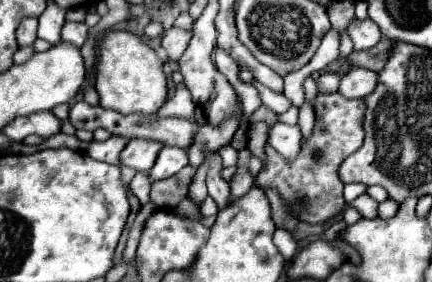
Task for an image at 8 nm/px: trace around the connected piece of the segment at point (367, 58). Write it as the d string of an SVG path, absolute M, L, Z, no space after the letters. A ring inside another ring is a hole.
M383 38L377 46L373 46L373 50L351 52L351 56L349 56L351 66L359 66L359 68L367 68L367 70L379 72L379 70L383 70L383 66L387 64L393 46L395 46L393 40L385 40L385 38Z

